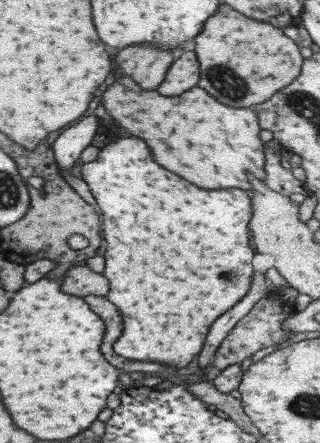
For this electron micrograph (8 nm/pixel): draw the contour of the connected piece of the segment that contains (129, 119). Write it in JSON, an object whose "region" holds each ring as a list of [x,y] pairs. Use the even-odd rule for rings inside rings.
{"region":[[[122,76],[118,82],[114,82],[104,94],[102,102],[110,116],[124,128],[128,128],[134,136],[144,140],[148,148],[152,148],[152,156],[164,164],[170,172],[176,172],[176,176],[184,176],[190,184],[196,184],[204,190],[214,188],[242,188],[249,192],[250,184],[246,182],[246,172],[263,182],[264,180],[264,144],[258,138],[258,124],[256,114],[248,108],[228,108],[224,104],[218,104],[212,96],[208,96],[202,88],[190,88],[178,96],[160,96],[154,90],[142,90],[130,76]]]}

